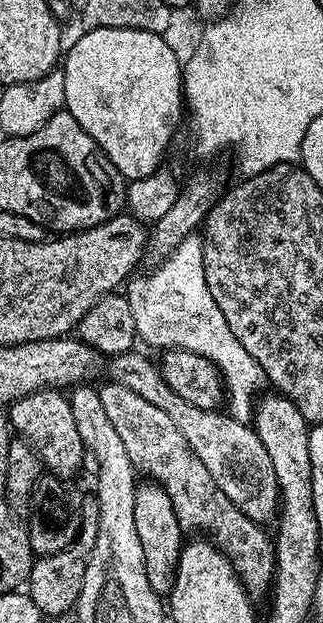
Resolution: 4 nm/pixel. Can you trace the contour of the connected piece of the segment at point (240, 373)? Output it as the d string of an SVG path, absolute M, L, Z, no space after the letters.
M193 234L182 238L176 249L153 268L156 269L149 276L133 275L126 284L137 337L152 348L185 348L187 352L205 356L222 373L227 399L232 399L233 406L237 408L235 411L251 413L257 395L256 387L260 380L262 384L260 367L246 346L242 346L242 342L230 334L226 314L218 310L218 302L214 302L210 295L210 286L206 286L203 235Z

